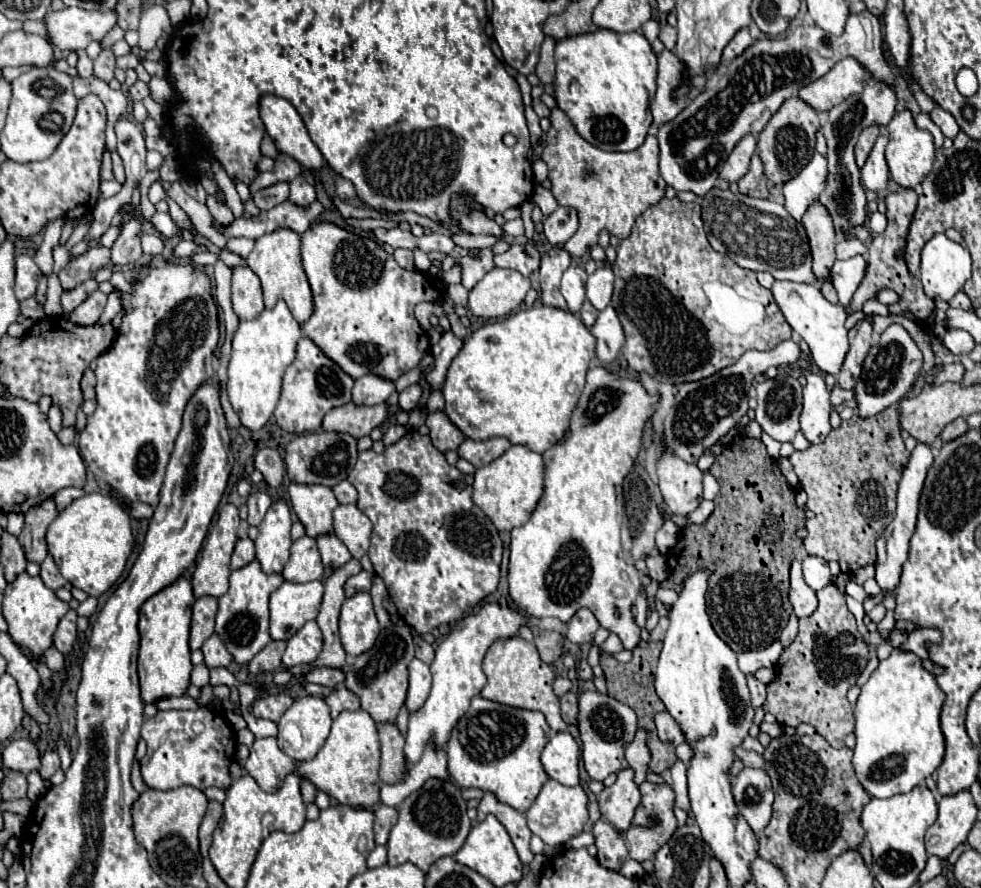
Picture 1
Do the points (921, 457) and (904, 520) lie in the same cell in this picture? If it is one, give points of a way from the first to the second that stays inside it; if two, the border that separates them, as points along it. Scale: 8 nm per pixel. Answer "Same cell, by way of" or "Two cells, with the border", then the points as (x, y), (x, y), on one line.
Same cell, by way of (906, 488)

